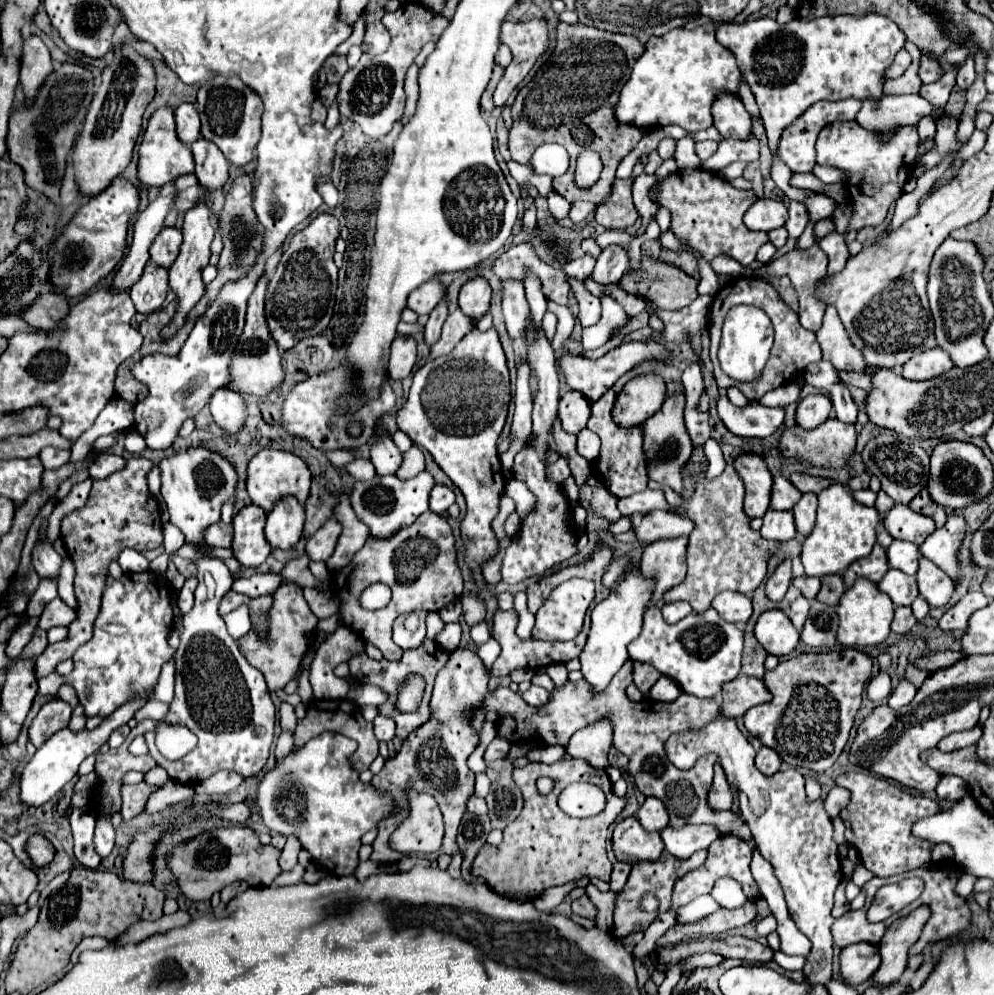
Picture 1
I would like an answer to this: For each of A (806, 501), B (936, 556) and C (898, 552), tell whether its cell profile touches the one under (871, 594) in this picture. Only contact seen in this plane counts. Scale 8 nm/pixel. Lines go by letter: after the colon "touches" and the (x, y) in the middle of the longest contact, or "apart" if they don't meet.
A: apart
B: apart
C: apart

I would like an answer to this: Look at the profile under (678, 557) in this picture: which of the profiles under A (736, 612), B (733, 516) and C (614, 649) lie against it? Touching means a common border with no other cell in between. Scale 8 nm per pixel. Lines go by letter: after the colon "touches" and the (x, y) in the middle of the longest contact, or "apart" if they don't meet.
A: apart
B: touches (686, 568)
C: touches (648, 577)

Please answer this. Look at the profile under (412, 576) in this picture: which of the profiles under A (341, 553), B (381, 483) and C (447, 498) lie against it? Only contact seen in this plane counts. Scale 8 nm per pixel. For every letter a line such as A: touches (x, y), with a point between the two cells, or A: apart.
A: touches (352, 556)
B: touches (400, 528)
C: touches (436, 512)

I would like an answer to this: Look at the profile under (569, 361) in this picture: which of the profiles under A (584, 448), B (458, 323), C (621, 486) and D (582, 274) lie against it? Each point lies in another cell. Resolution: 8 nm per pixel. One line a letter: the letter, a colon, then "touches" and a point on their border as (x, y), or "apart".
A: apart
B: apart
C: touches (601, 395)
D: apart

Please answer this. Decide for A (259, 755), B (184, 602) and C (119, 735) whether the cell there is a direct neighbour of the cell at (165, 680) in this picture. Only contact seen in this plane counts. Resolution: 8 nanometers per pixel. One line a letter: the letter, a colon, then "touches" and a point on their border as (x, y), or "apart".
A: touches (174, 680)
B: apart
C: apart

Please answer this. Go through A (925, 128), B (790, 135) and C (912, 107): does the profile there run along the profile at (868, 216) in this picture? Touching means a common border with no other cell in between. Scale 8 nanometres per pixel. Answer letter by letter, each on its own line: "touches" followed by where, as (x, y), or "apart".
A: touches (917, 134)
B: touches (821, 130)
C: touches (863, 126)

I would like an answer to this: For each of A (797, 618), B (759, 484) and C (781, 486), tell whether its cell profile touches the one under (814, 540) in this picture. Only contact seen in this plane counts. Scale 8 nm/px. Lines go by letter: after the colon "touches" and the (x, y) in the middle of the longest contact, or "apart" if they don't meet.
A: apart
B: apart
C: apart

